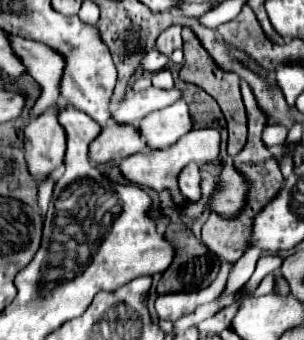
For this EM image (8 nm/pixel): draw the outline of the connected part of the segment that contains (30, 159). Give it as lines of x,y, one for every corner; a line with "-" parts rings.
58,108
32,118
24,128
26,136
26,162
34,178
46,178
62,170
66,152
66,132
58,122

